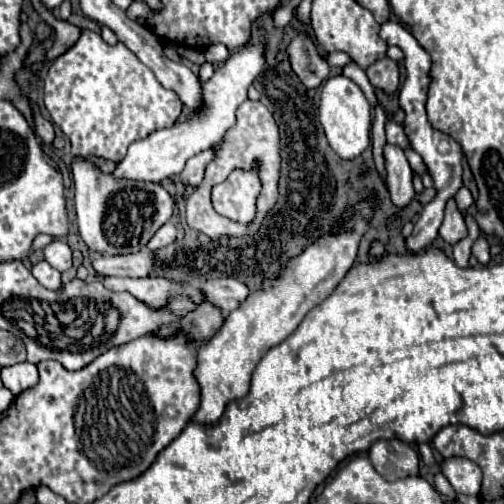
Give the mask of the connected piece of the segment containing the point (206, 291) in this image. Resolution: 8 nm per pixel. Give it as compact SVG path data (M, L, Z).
M232 277L206 281L200 287L200 291L204 295L204 301L218 307L224 315L230 313L234 307L238 307L238 303L242 303L242 299L246 299L246 295L250 295L250 289Z

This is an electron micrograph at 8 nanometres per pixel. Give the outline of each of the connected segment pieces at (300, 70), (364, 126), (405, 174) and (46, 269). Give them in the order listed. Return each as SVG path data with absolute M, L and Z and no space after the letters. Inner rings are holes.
M298 33L288 43L286 51L288 51L292 71L298 75L300 83L306 89L316 89L328 79L330 65L326 57L318 51L318 45L306 33Z
M344 75L330 77L324 83L322 99L320 99L320 123L324 127L330 147L340 159L346 159L346 161L356 159L370 145L370 127L372 127L370 103L364 97L362 89Z
M388 143L384 145L384 161L386 161L386 181L392 203L396 207L406 207L414 199L410 163L398 145L388 145Z
M38 261L38 263L32 267L32 275L34 275L46 289L58 291L58 289L62 287L60 271L54 271L46 261Z

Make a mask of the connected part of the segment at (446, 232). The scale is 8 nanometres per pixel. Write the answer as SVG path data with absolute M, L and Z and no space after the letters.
M450 199L450 201L446 203L444 221L442 221L438 233L440 233L440 237L442 237L446 243L450 243L450 245L458 243L460 239L464 239L464 237L468 235L466 223L464 223L464 215L462 215L460 209L456 207L456 201L454 201L454 199Z

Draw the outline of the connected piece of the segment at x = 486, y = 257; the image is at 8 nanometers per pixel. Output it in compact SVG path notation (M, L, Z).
M479 237L472 247L472 255L474 255L477 258L478 262L487 265L491 260L489 250L490 245L488 244L486 238Z

